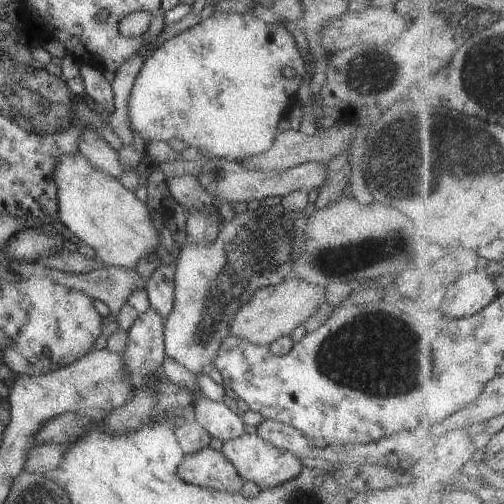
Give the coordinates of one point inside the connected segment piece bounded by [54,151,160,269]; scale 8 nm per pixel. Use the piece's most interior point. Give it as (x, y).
(98, 210)

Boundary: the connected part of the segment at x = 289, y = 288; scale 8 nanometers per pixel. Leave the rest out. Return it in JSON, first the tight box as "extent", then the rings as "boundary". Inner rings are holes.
{"extent":[229,275,326,345],"boundary":[[[291,275],[281,284],[260,288],[249,302],[238,310],[236,316],[229,320],[230,335],[244,338],[252,344],[270,345],[282,336],[290,335],[300,324],[303,324],[325,302],[326,288],[306,282],[304,278]]]}

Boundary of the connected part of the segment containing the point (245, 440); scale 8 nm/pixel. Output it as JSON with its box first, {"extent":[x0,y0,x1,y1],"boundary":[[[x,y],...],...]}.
{"extent":[220,434,303,490],"boundary":[[[240,434],[238,438],[232,438],[232,440],[224,440],[223,446],[220,452],[224,454],[224,457],[232,462],[235,466],[238,475],[245,480],[254,482],[260,489],[270,490],[274,486],[280,486],[292,478],[296,478],[300,474],[303,465],[301,460],[294,454],[290,454],[288,450],[282,450],[282,448],[276,448],[274,444],[265,442],[258,434]]]}

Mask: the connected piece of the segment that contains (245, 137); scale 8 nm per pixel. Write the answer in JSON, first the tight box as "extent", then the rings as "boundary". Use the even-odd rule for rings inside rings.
{"extent":[128,12,306,164],"boundary":[[[215,12],[210,18],[206,18],[199,24],[192,26],[192,28],[180,32],[178,36],[166,40],[148,56],[148,60],[144,62],[136,82],[134,82],[132,93],[128,100],[128,122],[130,122],[132,131],[138,132],[146,142],[162,141],[169,143],[170,140],[176,139],[187,144],[186,148],[196,148],[201,154],[200,164],[207,160],[212,160],[212,158],[224,158],[228,162],[242,163],[248,157],[264,154],[264,152],[270,150],[276,136],[279,134],[278,125],[280,121],[288,115],[296,102],[297,92],[304,79],[304,72],[306,72],[304,57],[298,50],[293,35],[288,32],[284,25],[268,24],[250,14]],[[284,68],[293,68],[296,71],[296,76],[294,78],[286,78],[282,74]]]}

